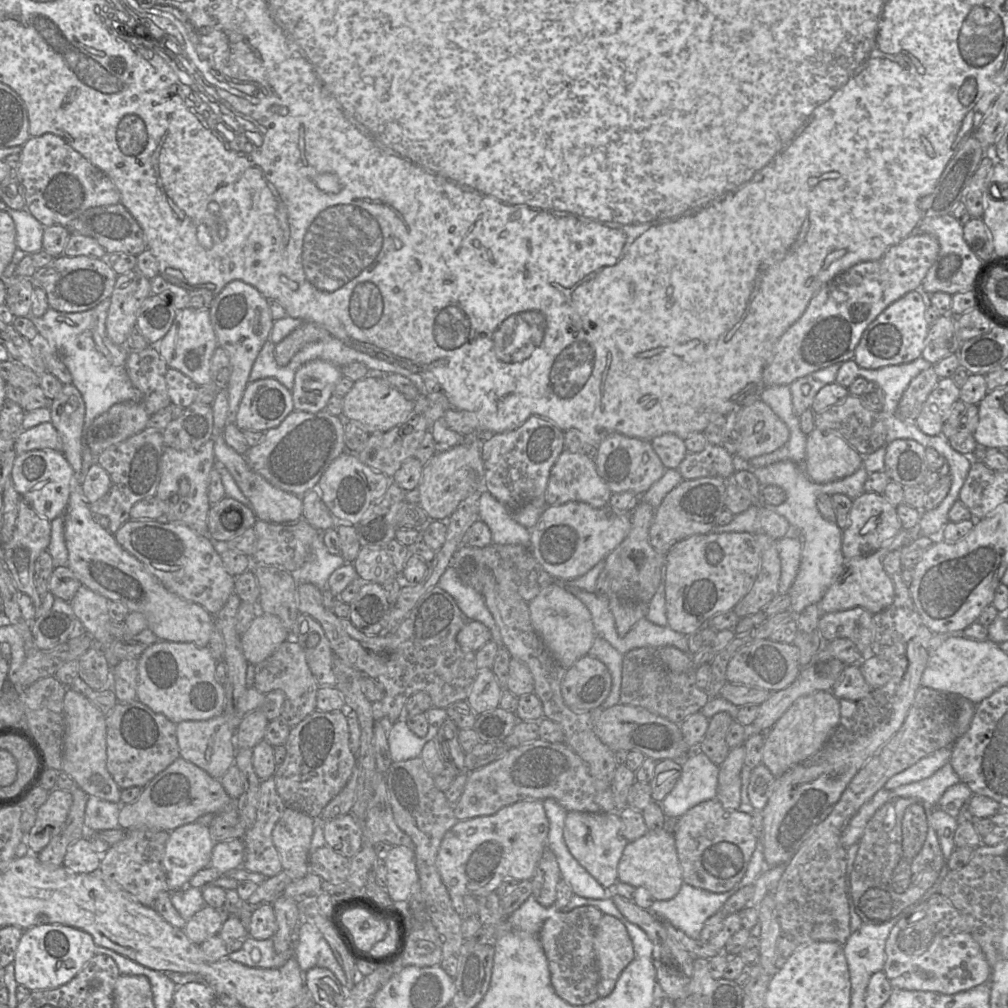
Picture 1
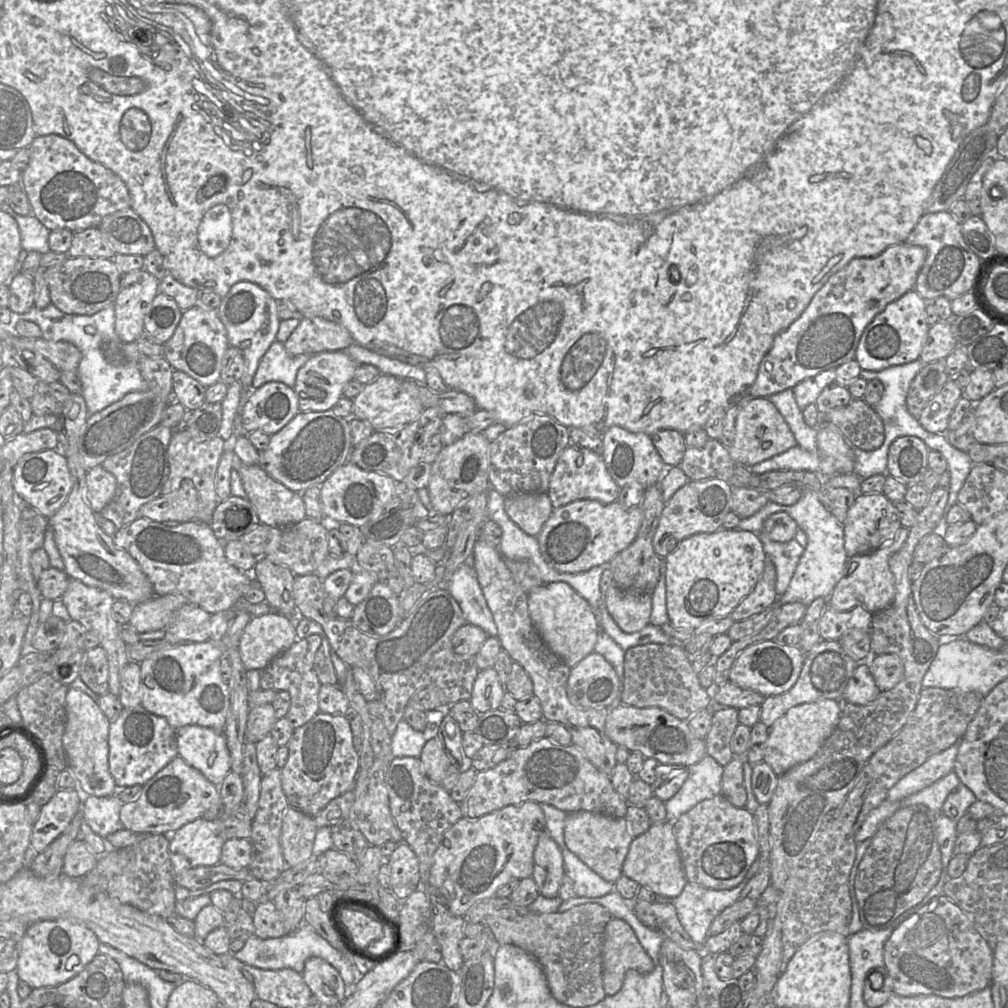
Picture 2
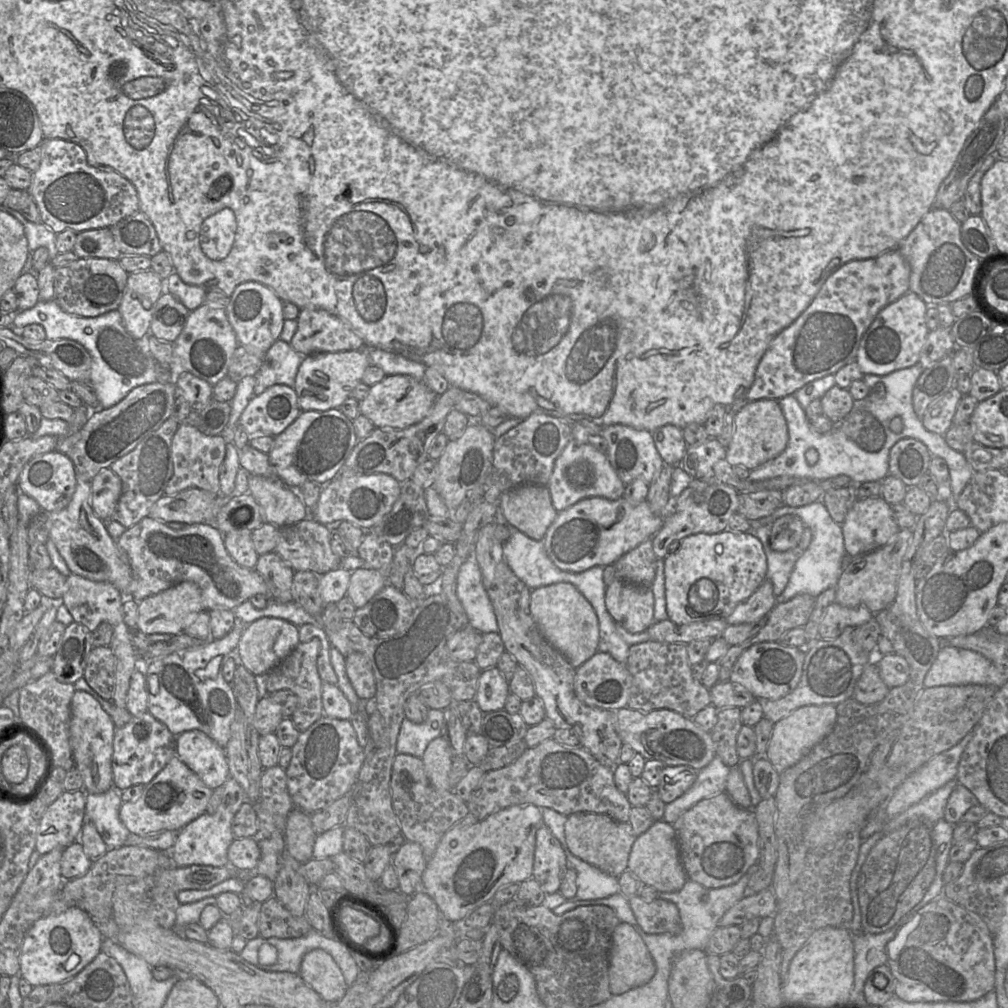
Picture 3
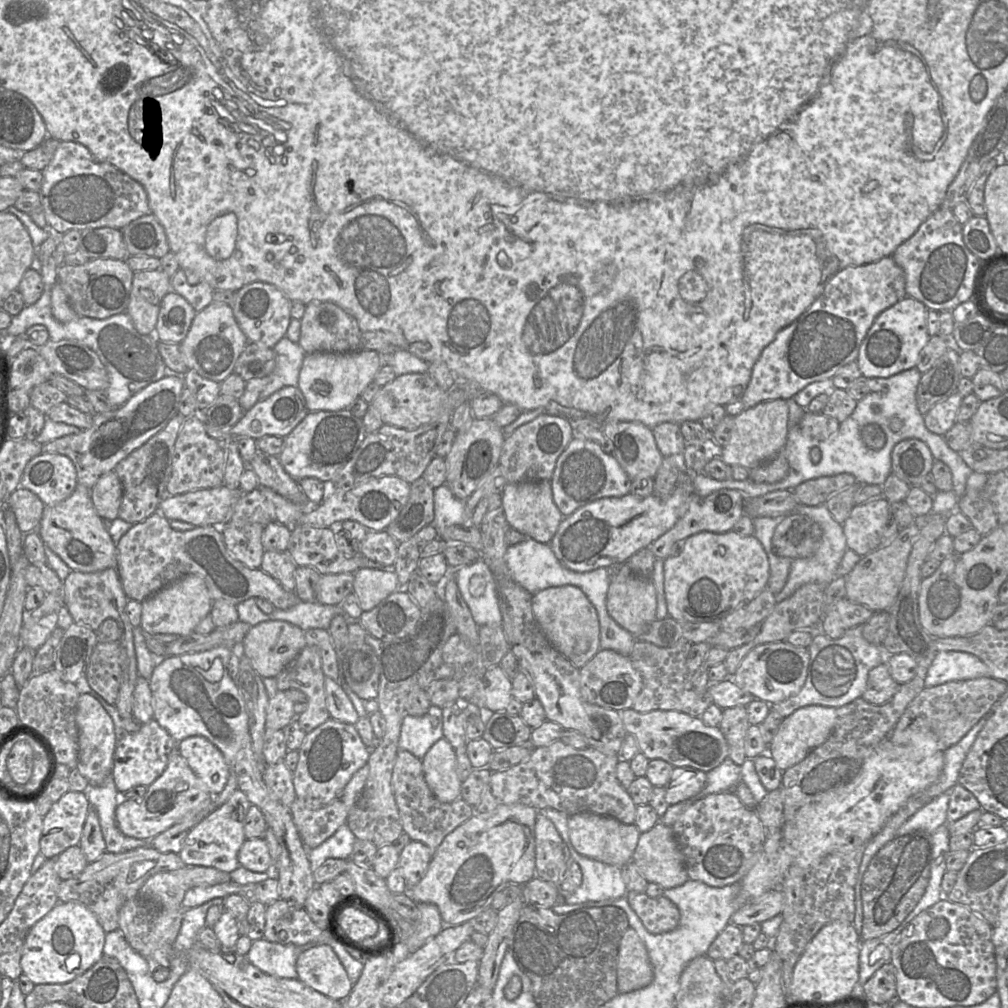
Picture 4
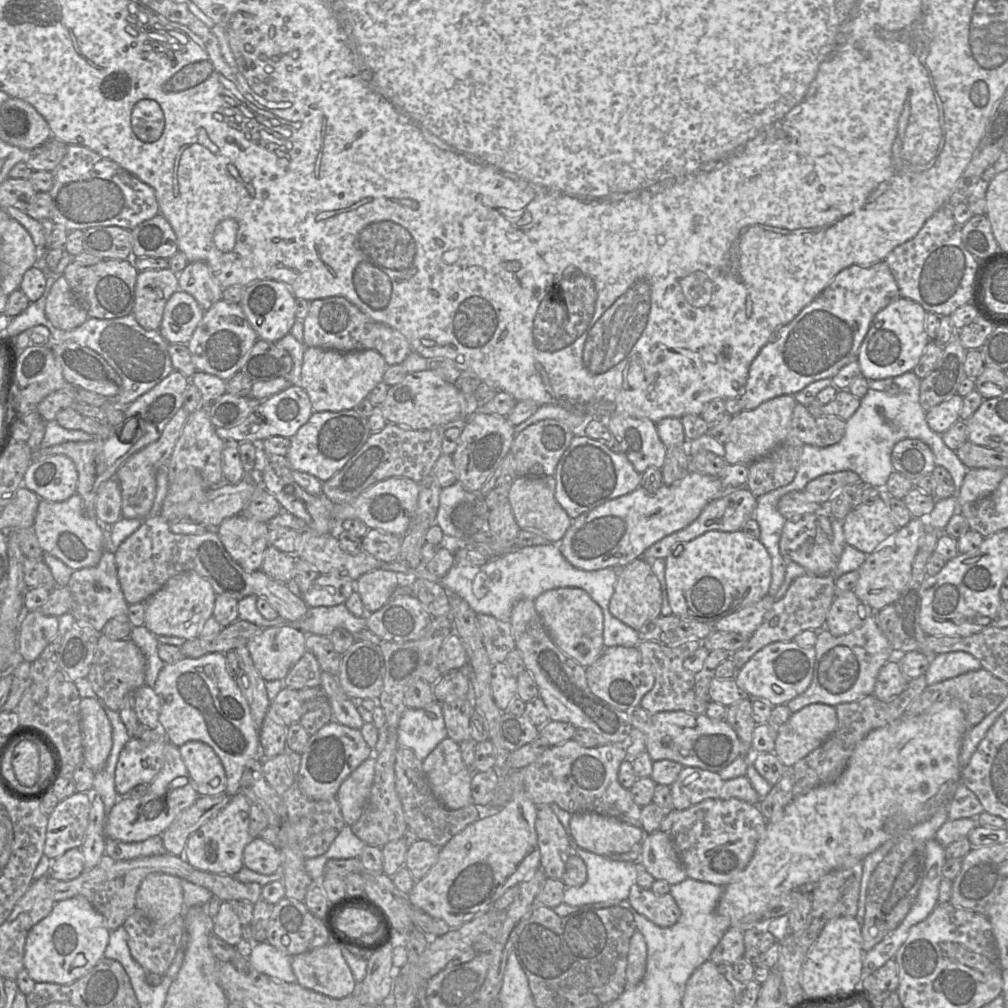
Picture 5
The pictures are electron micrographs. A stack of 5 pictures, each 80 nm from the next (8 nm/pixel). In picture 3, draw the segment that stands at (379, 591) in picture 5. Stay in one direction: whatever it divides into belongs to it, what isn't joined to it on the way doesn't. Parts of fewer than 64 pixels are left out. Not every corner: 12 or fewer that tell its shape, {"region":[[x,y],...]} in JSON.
{"region":[[372,568],[351,573],[347,596],[361,608],[387,583]]}

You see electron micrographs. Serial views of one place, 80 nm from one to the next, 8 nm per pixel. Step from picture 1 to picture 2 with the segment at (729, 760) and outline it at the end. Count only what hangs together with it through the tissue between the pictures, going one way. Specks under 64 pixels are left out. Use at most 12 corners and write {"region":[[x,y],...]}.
{"region":[[746,755],[723,767],[721,794],[737,808],[747,802],[743,778]]}

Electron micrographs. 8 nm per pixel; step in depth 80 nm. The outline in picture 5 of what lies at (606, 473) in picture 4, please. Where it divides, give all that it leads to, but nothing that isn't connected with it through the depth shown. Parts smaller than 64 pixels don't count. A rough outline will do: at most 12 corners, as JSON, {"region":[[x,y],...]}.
{"region":[[574,435],[553,476],[572,520],[636,490],[623,453]]}

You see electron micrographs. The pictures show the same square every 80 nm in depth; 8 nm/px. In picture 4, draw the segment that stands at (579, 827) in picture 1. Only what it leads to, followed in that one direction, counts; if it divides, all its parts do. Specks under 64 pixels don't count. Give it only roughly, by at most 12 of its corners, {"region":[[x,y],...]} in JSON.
{"region":[[590,812],[569,816],[579,854],[619,868],[632,861],[635,824]]}

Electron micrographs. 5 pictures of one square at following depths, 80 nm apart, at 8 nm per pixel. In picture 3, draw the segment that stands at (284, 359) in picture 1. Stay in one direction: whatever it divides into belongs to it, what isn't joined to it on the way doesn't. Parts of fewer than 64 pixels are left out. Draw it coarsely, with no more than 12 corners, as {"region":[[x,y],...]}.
{"region":[[302,308],[290,345],[304,356],[359,350],[362,338],[324,309]]}

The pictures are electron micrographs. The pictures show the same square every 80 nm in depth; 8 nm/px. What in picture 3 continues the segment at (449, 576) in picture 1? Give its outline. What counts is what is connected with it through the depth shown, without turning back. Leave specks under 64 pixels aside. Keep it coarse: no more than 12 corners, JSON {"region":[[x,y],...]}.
{"region":[[474,559],[460,566],[456,589],[469,626],[498,632]]}

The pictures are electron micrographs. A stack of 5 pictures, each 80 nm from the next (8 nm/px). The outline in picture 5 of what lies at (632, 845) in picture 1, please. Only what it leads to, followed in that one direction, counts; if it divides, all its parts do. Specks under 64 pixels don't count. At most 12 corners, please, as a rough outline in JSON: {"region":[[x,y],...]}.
{"region":[[669,833],[646,834],[638,862],[655,880],[688,878]]}

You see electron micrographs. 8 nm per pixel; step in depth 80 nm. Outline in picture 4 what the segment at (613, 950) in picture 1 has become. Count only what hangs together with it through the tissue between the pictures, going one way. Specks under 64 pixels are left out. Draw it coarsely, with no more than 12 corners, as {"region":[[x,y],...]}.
{"region":[[633,928],[617,956],[620,994],[654,978],[645,944]]}

